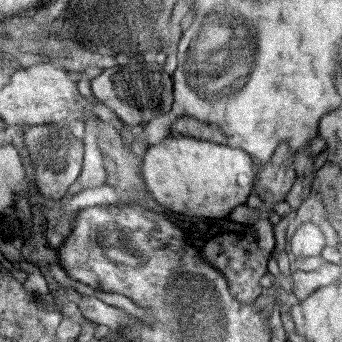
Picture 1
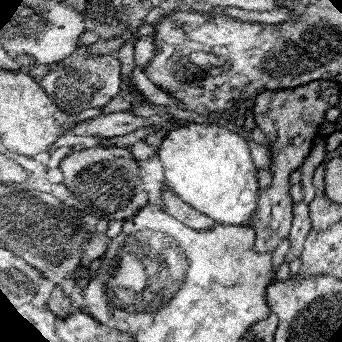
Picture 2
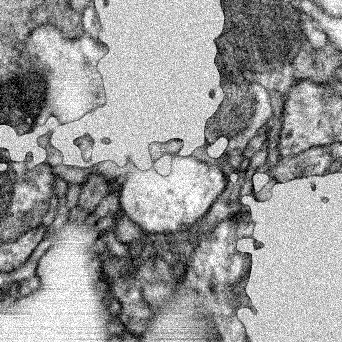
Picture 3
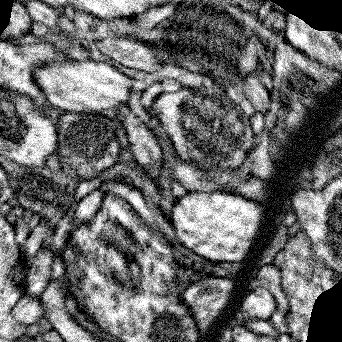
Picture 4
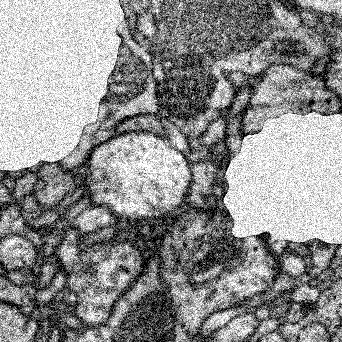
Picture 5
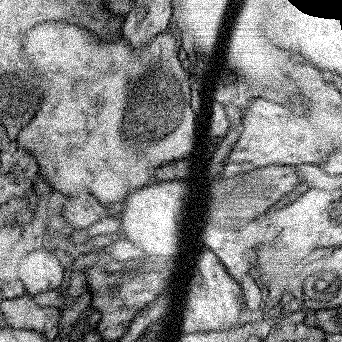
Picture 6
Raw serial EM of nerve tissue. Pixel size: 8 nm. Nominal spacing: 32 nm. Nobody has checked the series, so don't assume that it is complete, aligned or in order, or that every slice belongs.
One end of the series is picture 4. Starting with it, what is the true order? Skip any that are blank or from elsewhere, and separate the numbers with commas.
4, 2, 1, 5, 6, 3

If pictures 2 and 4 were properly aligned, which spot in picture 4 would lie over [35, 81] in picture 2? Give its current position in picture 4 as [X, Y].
[63, 110]

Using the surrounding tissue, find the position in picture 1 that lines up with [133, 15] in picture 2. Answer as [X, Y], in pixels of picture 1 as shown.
[37, 245]

